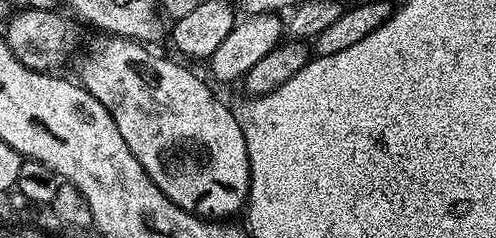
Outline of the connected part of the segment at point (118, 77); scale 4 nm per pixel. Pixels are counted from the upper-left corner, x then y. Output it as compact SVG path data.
M104 35L99 39L101 41L80 61L79 84L84 86L87 93L94 95L94 99L98 99L98 103L102 103L102 107L106 107L106 111L110 111L114 123L118 123L118 131L122 134L122 139L126 139L126 147L130 147L134 159L138 159L138 163L142 163L146 175L152 178L152 182L156 184L158 191L162 191L162 195L166 195L166 199L170 199L170 203L174 203L182 211L194 214L195 217L205 219L235 218L232 216L239 209L241 212L248 204L248 188L250 187L250 163L248 162L246 139L244 138L244 128L241 120L237 120L235 115L212 94L211 87L198 74L191 73L184 65L179 65L179 63L184 64L179 60L176 60L176 62L171 61L168 57L155 57L148 50L151 48L145 47L138 41L129 41L126 37Z

